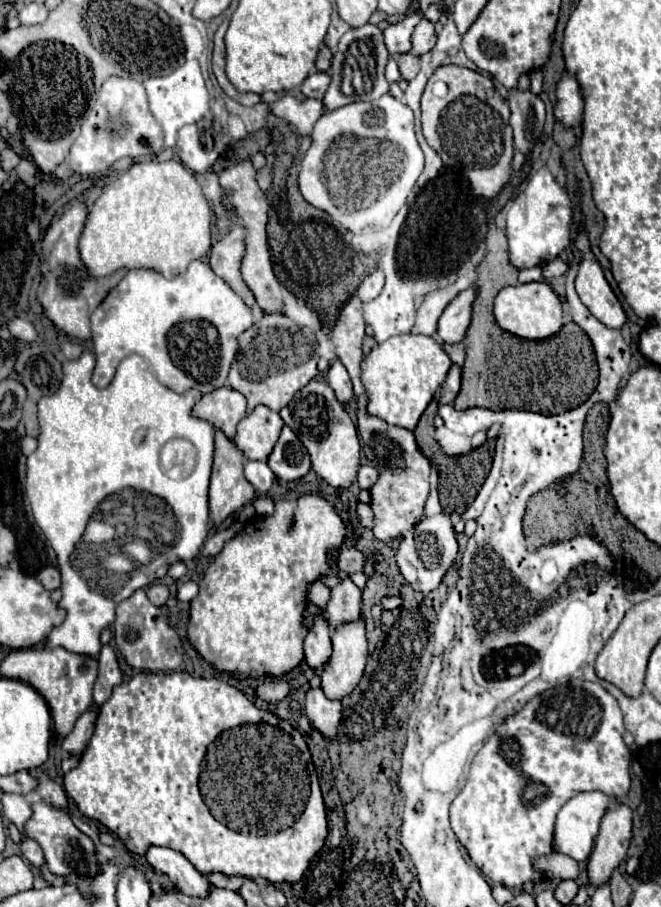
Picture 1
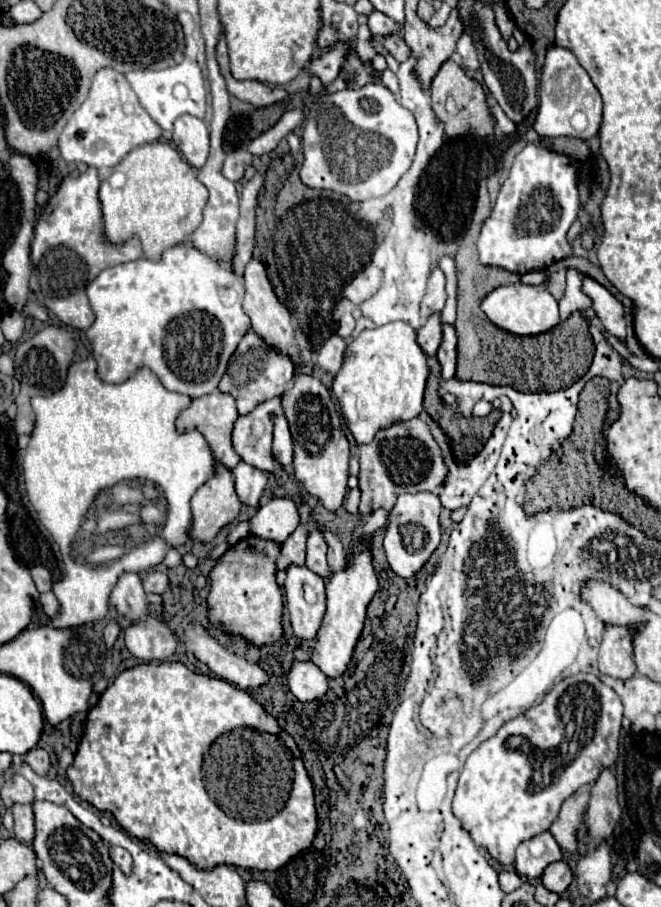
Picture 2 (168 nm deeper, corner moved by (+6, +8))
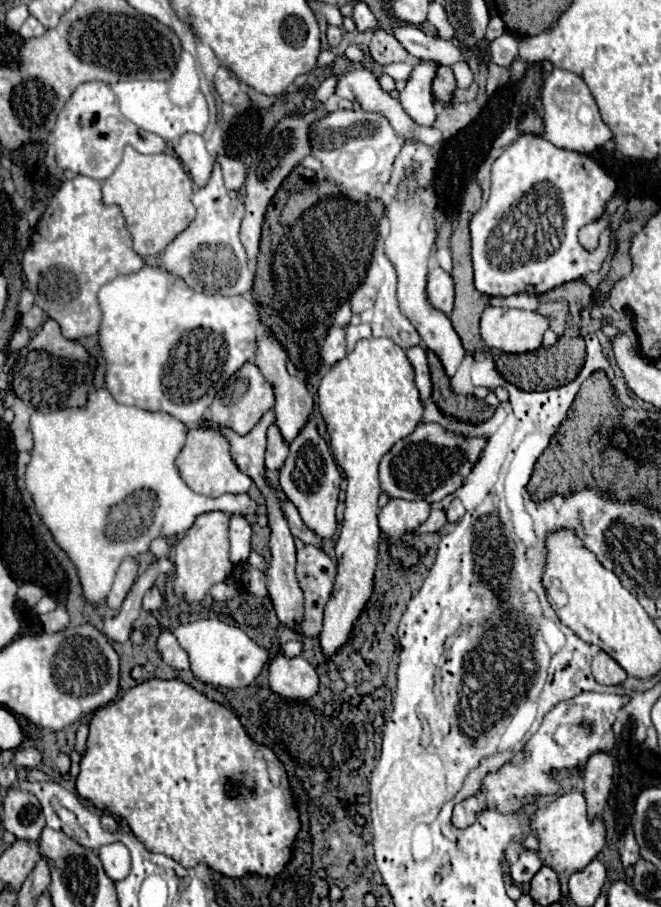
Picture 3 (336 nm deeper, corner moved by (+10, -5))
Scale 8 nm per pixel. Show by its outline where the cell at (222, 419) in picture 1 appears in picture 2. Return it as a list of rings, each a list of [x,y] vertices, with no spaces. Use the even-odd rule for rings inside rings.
[[[214,391],[210,395],[204,395],[204,397],[198,397],[198,399],[192,399],[190,407],[182,411],[182,415],[178,417],[176,421],[176,427],[178,431],[190,431],[190,429],[196,429],[204,435],[204,439],[208,441],[210,449],[212,449],[212,455],[214,459],[224,465],[226,469],[234,469],[242,459],[238,457],[238,453],[234,451],[232,447],[232,441],[230,441],[230,433],[232,433],[232,427],[234,427],[234,421],[238,419],[238,411],[236,411],[236,403],[230,395],[224,395],[220,391]]]

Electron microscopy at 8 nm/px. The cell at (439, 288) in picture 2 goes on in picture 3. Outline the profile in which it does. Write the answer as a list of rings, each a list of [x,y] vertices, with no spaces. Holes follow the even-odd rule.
[[[438,266],[434,270],[430,270],[426,294],[428,294],[428,302],[432,304],[432,308],[450,316],[452,304],[454,304],[454,284],[452,284],[450,274],[446,274]]]

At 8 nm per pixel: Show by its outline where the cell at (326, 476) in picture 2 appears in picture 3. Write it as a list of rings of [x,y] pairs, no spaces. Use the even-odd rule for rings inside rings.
[[[308,420],[300,434],[290,442],[290,454],[280,470],[280,488],[288,500],[298,508],[304,524],[314,530],[320,538],[330,538],[336,532],[336,504],[340,492],[340,470],[334,462],[332,450],[326,440],[318,434],[316,422]]]

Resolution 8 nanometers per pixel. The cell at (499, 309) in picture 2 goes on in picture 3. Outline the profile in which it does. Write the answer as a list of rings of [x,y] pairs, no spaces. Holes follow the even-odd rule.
[[[488,306],[480,318],[482,340],[500,352],[522,354],[542,346],[550,318],[540,312]]]

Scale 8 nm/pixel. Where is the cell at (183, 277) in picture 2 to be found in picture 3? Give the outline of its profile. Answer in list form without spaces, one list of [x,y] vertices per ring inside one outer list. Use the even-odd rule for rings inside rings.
[[[144,266],[140,272],[116,276],[98,292],[102,324],[98,346],[106,360],[106,388],[120,404],[170,412],[188,428],[198,426],[224,382],[246,362],[254,360],[254,344],[260,332],[260,314],[244,296],[204,294],[192,290],[180,276],[160,266]]]

